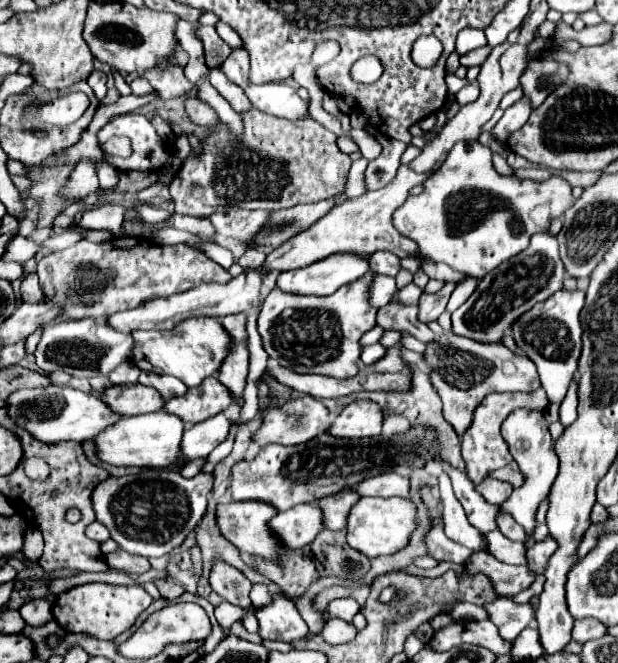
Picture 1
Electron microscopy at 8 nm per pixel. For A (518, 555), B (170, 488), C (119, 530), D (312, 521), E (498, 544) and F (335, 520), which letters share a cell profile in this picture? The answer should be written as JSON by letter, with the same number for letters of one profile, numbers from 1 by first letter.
{"A":1,"B":2,"C":2,"D":3,"E":1,"F":4}

